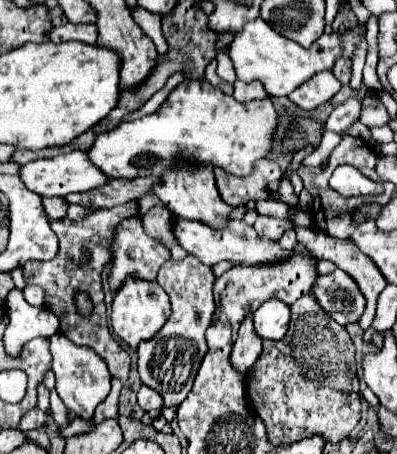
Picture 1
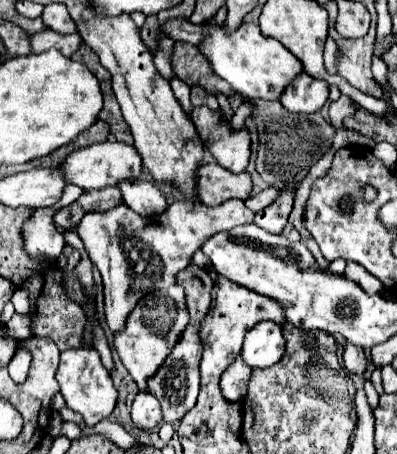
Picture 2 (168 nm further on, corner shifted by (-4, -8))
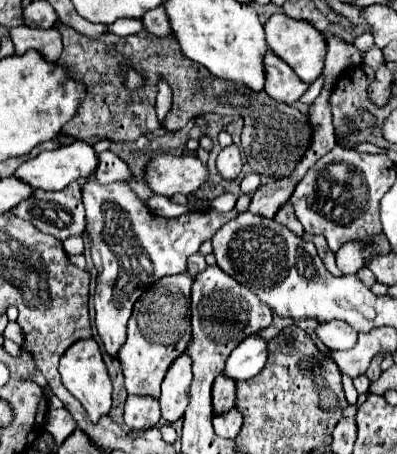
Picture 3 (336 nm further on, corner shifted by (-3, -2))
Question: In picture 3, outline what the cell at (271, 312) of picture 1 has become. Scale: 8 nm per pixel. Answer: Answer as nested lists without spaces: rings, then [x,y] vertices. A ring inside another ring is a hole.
[[[249,334],[229,356],[225,364],[225,374],[229,378],[239,380],[249,380],[257,376],[263,366],[267,364],[267,340],[261,334]]]

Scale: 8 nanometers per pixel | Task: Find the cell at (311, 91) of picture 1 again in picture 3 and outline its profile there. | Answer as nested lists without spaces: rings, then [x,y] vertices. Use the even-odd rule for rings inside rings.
[[[267,52],[265,56],[265,74],[265,92],[283,104],[299,102],[299,98],[309,88],[305,82],[299,82],[299,76],[287,66],[287,62],[283,62],[273,52]]]

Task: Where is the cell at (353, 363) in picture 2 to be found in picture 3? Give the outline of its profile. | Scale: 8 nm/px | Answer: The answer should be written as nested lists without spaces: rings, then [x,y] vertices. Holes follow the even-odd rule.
[[[327,322],[327,324],[319,324],[315,328],[317,338],[327,344],[333,350],[347,350],[351,346],[355,346],[355,330],[351,330],[351,326],[347,326],[345,322]]]

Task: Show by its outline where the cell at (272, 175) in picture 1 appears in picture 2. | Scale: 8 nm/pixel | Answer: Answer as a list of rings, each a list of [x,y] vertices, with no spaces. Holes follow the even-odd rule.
[[[216,162],[202,164],[196,170],[196,194],[200,196],[198,200],[206,206],[216,206],[230,198],[246,200],[250,196],[250,188],[252,182],[248,172],[232,174]]]

